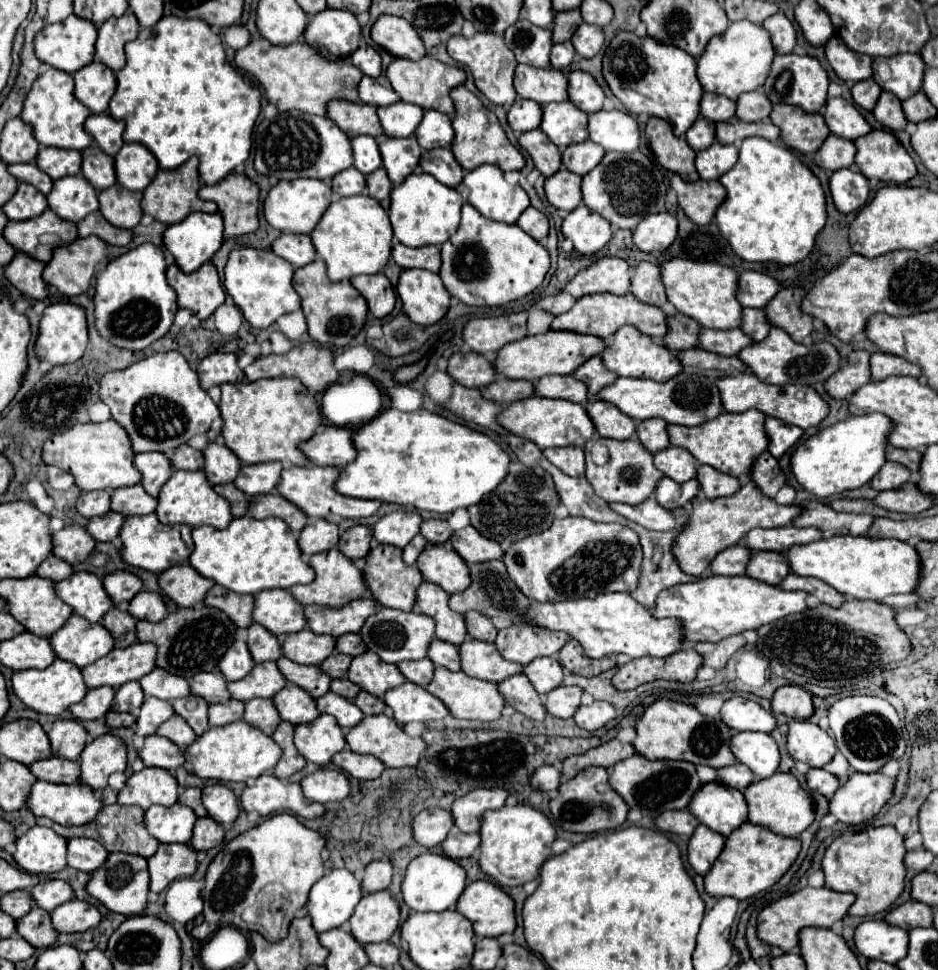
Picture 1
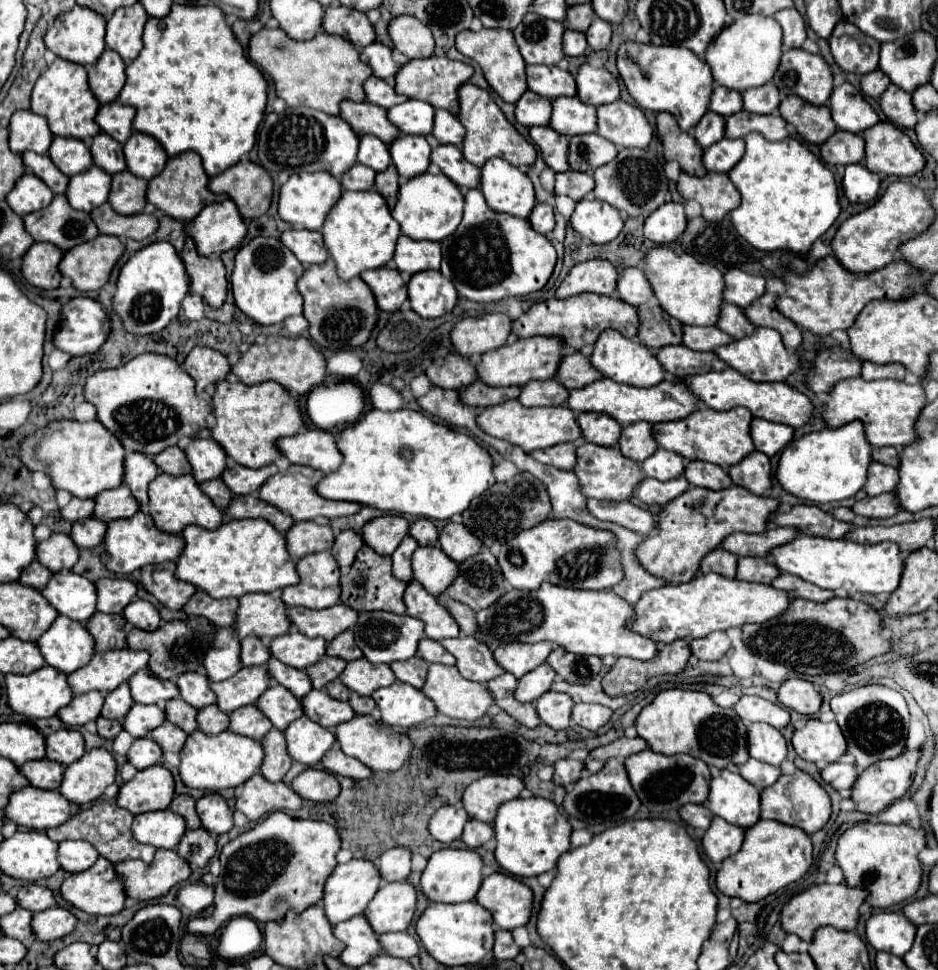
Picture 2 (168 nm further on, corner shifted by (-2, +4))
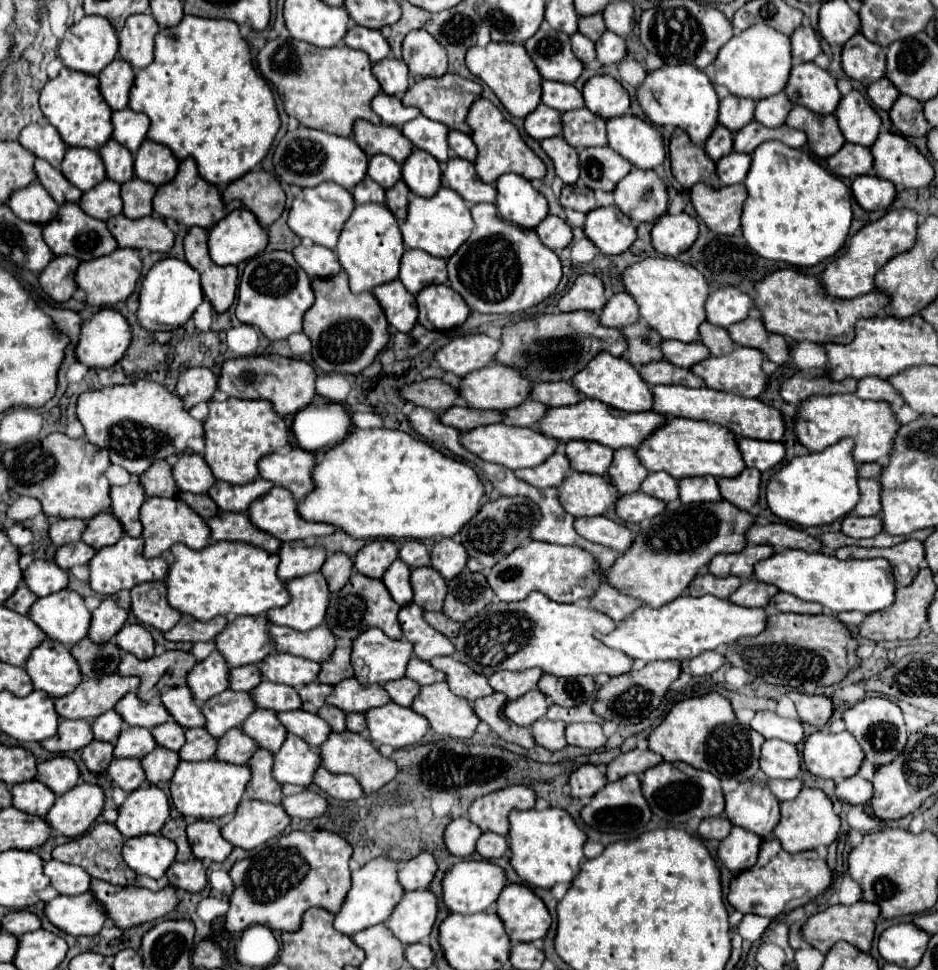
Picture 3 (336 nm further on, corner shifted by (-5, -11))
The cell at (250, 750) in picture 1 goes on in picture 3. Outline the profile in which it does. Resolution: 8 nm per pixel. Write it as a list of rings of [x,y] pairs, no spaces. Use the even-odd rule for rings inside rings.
[[[205,760],[197,764],[181,762],[171,778],[171,800],[175,810],[185,818],[195,820],[219,820],[225,814],[235,812],[239,800],[245,794],[245,784],[249,782],[249,768],[225,764],[217,760]]]

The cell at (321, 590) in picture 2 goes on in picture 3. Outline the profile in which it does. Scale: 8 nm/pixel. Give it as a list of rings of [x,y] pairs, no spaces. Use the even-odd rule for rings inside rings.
[[[307,574],[285,582],[291,596],[289,604],[283,608],[273,608],[267,612],[267,620],[277,626],[287,626],[297,632],[315,628],[325,618],[325,608],[329,604],[327,580],[319,574]]]

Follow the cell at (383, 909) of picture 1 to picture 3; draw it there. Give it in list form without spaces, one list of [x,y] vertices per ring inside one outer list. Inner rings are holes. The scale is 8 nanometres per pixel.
[[[429,888],[405,892],[401,904],[393,910],[389,924],[385,926],[391,928],[403,944],[415,944],[431,934],[437,912],[437,896]]]

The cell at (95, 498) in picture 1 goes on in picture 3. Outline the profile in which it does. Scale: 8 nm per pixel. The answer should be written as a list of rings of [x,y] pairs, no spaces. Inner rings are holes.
[[[57,520],[49,528],[49,538],[55,546],[65,546],[69,542],[79,542],[83,530],[85,530],[83,520]]]

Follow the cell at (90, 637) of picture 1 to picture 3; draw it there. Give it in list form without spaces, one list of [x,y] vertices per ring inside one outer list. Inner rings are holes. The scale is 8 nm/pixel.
[[[43,640],[25,662],[25,672],[29,674],[33,688],[47,692],[51,698],[61,698],[81,682],[81,672],[69,656],[69,648],[63,644]]]

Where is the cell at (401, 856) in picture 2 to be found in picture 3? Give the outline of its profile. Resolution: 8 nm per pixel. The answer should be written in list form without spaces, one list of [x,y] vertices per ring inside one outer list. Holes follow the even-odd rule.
[[[421,852],[419,856],[405,862],[399,870],[399,882],[403,890],[421,890],[427,888],[437,872],[437,862],[429,852]]]

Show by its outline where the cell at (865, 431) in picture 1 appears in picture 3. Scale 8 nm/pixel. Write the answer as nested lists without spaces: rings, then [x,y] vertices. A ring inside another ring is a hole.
[[[845,438],[837,444],[825,448],[823,452],[813,452],[789,460],[777,474],[771,476],[765,488],[765,498],[769,510],[781,520],[803,528],[831,524],[837,518],[849,514],[857,500],[857,462],[851,456],[853,440]]]

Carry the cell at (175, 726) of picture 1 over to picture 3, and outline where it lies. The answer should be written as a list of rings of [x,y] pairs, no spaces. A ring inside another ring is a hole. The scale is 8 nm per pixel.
[[[155,748],[141,760],[141,768],[145,772],[145,780],[149,784],[169,782],[179,760],[175,752],[169,752],[167,748]]]

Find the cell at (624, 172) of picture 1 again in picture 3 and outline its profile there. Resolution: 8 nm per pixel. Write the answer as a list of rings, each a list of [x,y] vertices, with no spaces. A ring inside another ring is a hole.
[[[633,166],[633,172],[613,190],[615,206],[621,208],[635,224],[655,222],[667,212],[665,182],[653,170]]]

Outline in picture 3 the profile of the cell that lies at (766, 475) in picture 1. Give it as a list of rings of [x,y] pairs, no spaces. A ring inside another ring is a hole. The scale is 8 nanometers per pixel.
[[[745,468],[735,478],[721,478],[719,490],[727,502],[735,504],[741,510],[751,510],[751,506],[755,506],[759,498],[759,484],[761,484],[761,472]]]

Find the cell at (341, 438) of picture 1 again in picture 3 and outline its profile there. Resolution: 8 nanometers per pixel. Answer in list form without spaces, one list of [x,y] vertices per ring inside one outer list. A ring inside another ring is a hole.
[[[293,448],[287,454],[269,454],[259,460],[259,476],[271,480],[275,486],[281,486],[293,494],[297,502],[303,500],[313,490],[311,468],[315,458],[311,452],[301,452]]]

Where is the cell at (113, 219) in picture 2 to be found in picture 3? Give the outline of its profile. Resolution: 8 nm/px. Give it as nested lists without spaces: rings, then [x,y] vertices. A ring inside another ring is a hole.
[[[119,214],[107,222],[107,228],[113,232],[119,248],[149,248],[153,252],[169,252],[175,242],[175,234],[165,226],[163,218],[145,216],[131,220],[125,214]]]

